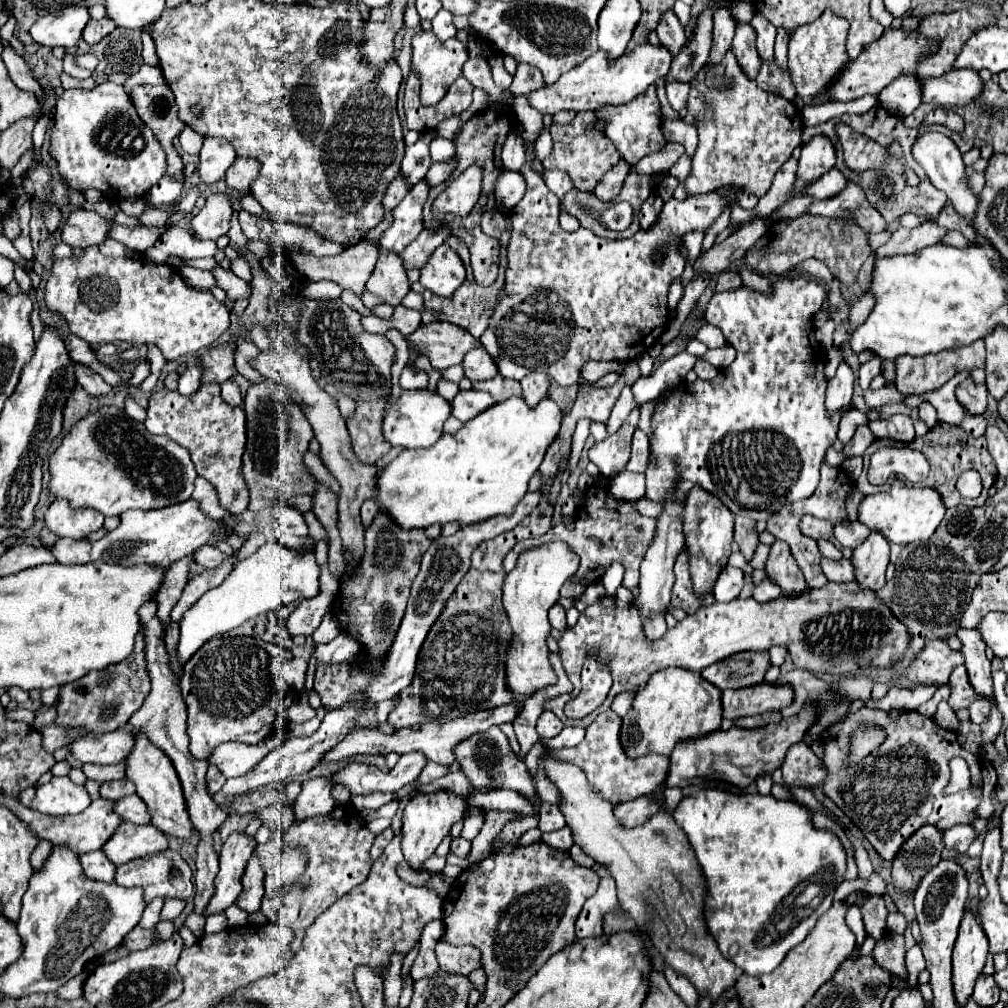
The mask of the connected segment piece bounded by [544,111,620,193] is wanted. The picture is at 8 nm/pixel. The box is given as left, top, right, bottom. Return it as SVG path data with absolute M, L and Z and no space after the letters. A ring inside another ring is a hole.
M591 111L577 113L574 121L566 127L558 127L552 125L550 133L554 139L554 147L552 153L544 159L544 167L546 169L562 169L570 175L574 187L578 191L586 191L592 193L596 189L596 185L602 181L604 173L608 173L618 161L620 155L614 147L614 143L610 143L610 139L602 139L602 131L596 129L596 115Z

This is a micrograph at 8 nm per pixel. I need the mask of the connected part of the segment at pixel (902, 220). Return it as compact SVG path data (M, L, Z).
M906 213L899 218L899 223L907 228L920 226L924 221L933 221L928 217L918 217L912 213Z

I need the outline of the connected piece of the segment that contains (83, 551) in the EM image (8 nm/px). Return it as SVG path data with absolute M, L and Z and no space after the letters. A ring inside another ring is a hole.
M188 499L184 503L176 503L158 511L126 511L120 517L120 525L100 541L86 543L86 541L74 541L64 537L56 541L52 553L58 563L68 563L68 565L104 561L104 563L124 565L124 567L150 563L166 569L170 563L194 553L194 547L202 547L208 541L212 541L220 527L222 527L222 519L210 519L198 507L198 501Z

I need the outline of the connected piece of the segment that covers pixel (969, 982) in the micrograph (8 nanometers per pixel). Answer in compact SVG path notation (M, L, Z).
M966 909L958 929L954 955L952 955L952 983L954 983L956 1001L960 1007L972 995L974 981L982 973L986 955L988 955L988 943L986 943L982 925L978 923L976 911Z

